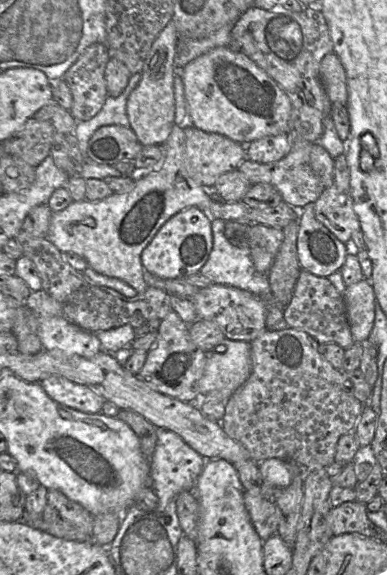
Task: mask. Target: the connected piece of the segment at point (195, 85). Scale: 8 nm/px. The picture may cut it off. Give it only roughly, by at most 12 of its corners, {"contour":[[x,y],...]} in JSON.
{"contour":[[213,48],[181,78],[193,127],[243,146],[292,134],[288,95]]}

